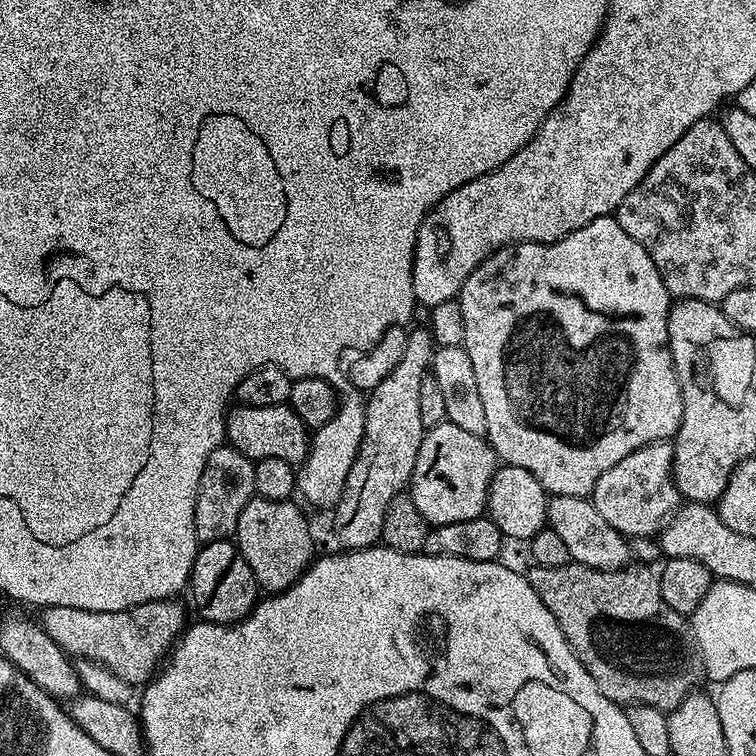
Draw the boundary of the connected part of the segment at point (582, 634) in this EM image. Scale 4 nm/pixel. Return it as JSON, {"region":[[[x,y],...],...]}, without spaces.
{"region":[[[570,562],[566,566],[541,568],[532,566],[526,575],[530,586],[542,598],[546,610],[554,614],[566,642],[576,651],[576,657],[586,666],[590,678],[598,682],[598,690],[610,698],[610,702],[621,706],[645,704],[661,710],[678,707],[690,695],[692,688],[704,676],[704,665],[696,651],[690,624],[662,598],[660,577],[648,568],[625,566],[607,572],[585,564]]]}

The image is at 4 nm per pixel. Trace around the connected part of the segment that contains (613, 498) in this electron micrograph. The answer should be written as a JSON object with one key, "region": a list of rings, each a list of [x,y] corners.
{"region":[[[647,444],[634,450],[634,454],[626,454],[618,466],[610,466],[610,470],[598,478],[590,499],[598,514],[625,538],[655,537],[682,503],[681,494],[672,481],[672,444]]]}

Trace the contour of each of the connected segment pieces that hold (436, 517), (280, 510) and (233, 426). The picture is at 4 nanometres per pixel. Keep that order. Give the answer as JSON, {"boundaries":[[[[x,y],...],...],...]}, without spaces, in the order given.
{"boundaries":[[[[447,422],[427,429],[422,446],[418,446],[418,462],[414,462],[410,485],[410,495],[414,506],[418,506],[418,514],[422,514],[430,526],[466,522],[485,515],[488,491],[497,467],[496,451],[485,437],[470,434]]],[[[254,498],[238,514],[234,543],[242,558],[254,570],[254,578],[265,593],[279,594],[286,591],[313,563],[312,528],[304,517],[305,509],[292,500],[261,500]]],[[[275,404],[261,408],[251,406],[234,408],[226,416],[226,440],[246,459],[255,462],[262,458],[282,458],[282,462],[290,462],[293,466],[304,463],[304,459],[308,457],[310,432],[298,418],[298,414],[294,414],[294,410],[287,404]]]]}

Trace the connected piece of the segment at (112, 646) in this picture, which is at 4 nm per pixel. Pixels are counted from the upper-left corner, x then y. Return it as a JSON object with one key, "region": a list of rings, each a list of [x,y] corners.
{"region":[[[176,598],[155,600],[117,612],[90,612],[74,610],[72,606],[54,606],[39,613],[38,623],[69,657],[100,664],[122,681],[143,686],[161,667],[186,627],[180,602]]]}

